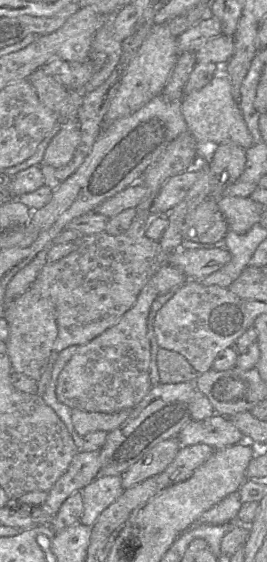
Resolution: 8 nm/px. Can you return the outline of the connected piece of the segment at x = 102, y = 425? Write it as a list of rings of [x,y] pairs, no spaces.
[[[78,408],[71,409],[71,419],[75,431],[81,437],[89,432],[101,430],[111,432],[122,426],[131,416],[133,409],[123,409],[118,412],[90,412]]]

